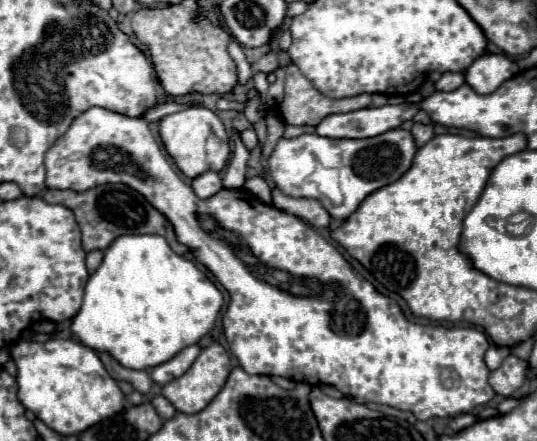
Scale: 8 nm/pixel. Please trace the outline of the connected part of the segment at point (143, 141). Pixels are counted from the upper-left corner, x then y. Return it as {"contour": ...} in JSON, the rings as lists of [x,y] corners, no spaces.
{"contour":[[[92,107],[76,117],[70,129],[52,145],[44,165],[48,189],[88,191],[104,183],[124,183],[140,191],[140,195],[172,223],[178,241],[194,253],[196,261],[202,263],[232,297],[222,325],[230,351],[246,373],[278,375],[308,385],[332,385],[356,403],[388,405],[410,411],[422,421],[468,413],[494,399],[496,393],[488,383],[490,371],[484,363],[484,353],[490,343],[482,331],[410,323],[398,303],[380,295],[318,231],[296,215],[260,203],[246,189],[244,197],[242,189],[220,189],[202,201],[166,161],[144,117],[132,119],[104,111],[102,107]]]}

